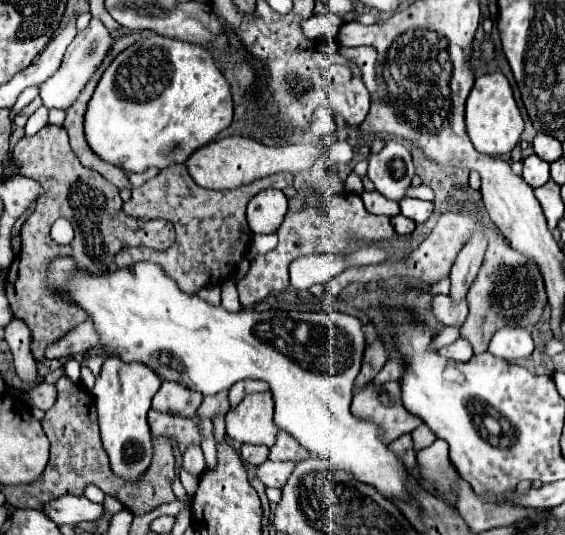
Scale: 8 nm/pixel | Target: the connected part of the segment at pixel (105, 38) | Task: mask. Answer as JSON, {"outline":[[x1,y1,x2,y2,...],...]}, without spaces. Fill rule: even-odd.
{"outline":[[92,17,90,25,84,31,80,31,74,37,74,41,68,45,60,69,46,83,40,85,40,99,44,107,68,109,70,103,74,103,74,99,78,97,78,91,82,91,82,85,88,83,90,73,94,73,94,67,98,67,98,63,102,63,102,59,106,57,106,51,110,51,110,43,112,43,112,37,104,27,104,23,98,17]]}

